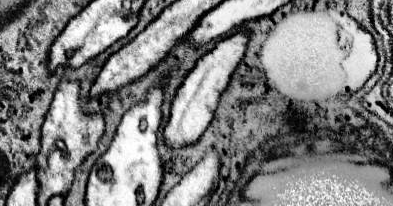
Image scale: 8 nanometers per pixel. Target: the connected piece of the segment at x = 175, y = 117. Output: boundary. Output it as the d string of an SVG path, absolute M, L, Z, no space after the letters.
M236 32L236 34L220 40L214 46L214 50L204 54L196 62L196 66L188 72L188 76L184 78L182 86L176 92L176 98L172 100L170 120L168 120L166 128L164 128L164 138L166 138L168 146L178 148L178 146L194 144L202 136L202 132L208 128L210 120L214 118L214 110L218 106L220 94L226 90L232 72L236 70L238 62L242 60L242 56L246 52L246 42L248 42L246 32Z

